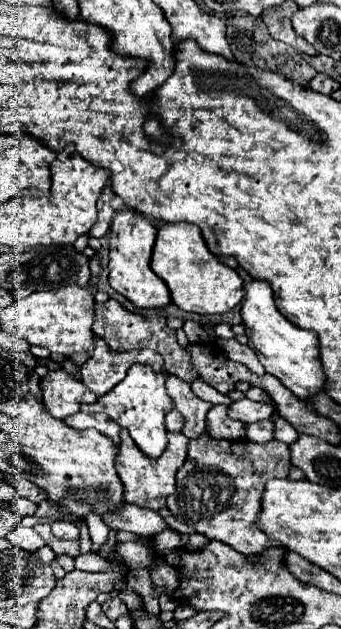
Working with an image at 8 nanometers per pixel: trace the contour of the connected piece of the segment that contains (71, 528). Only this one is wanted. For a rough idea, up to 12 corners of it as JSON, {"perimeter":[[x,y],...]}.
{"perimeter":[[65,521],[51,523],[57,539],[79,539],[79,529]]}

